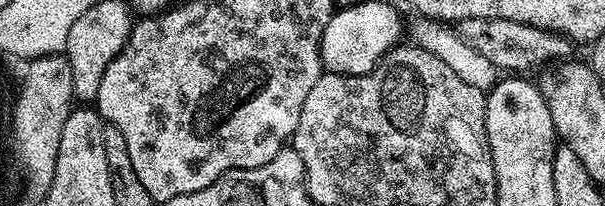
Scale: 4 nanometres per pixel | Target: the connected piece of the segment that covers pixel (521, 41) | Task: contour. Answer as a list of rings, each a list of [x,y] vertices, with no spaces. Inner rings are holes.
[[[467,18],[454,25],[453,31],[466,46],[486,57],[500,73],[531,74],[534,68],[546,69],[556,62],[563,62],[573,48],[572,41],[557,32],[550,32],[525,22],[509,22],[509,18]]]

